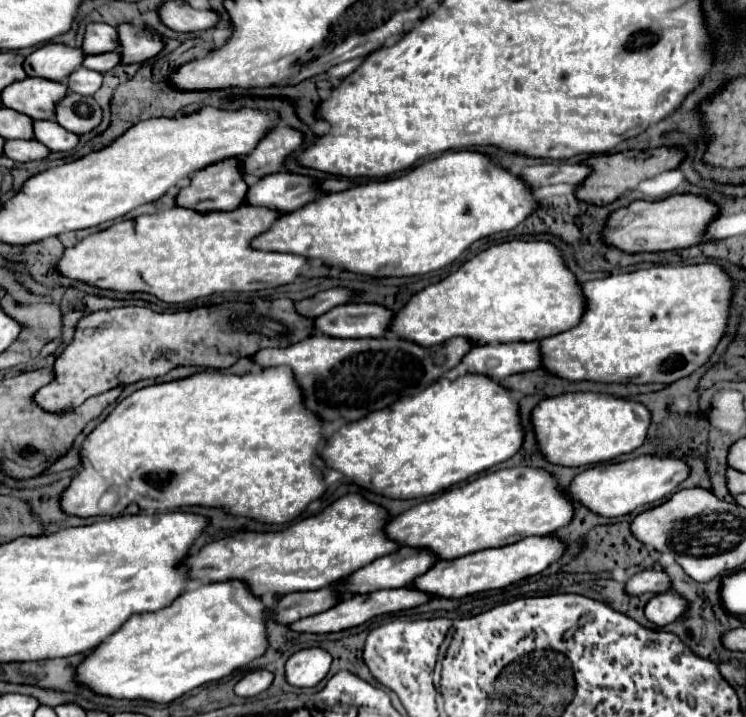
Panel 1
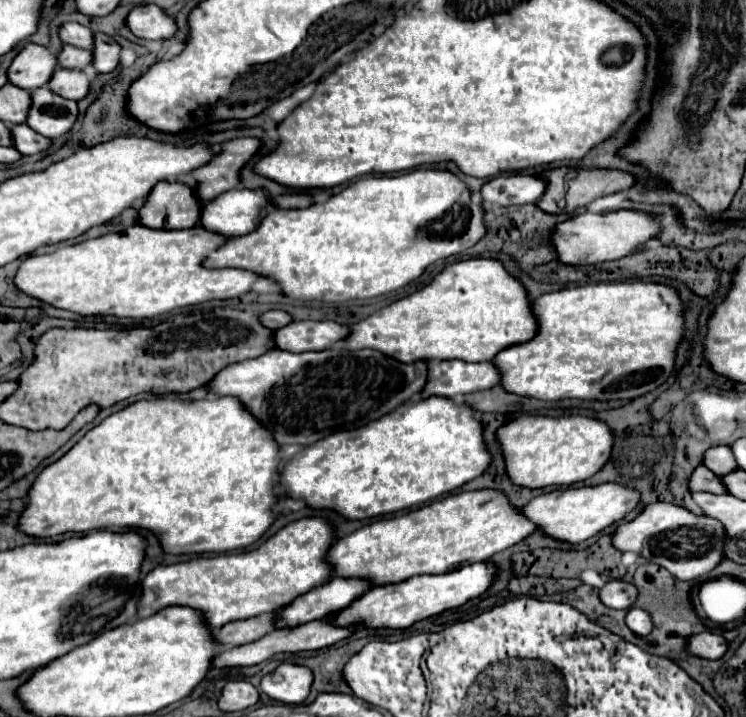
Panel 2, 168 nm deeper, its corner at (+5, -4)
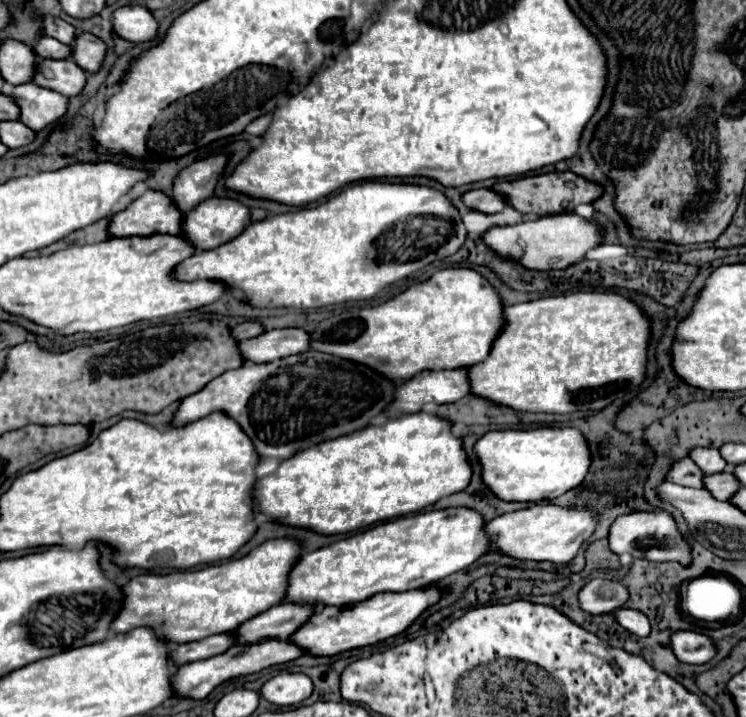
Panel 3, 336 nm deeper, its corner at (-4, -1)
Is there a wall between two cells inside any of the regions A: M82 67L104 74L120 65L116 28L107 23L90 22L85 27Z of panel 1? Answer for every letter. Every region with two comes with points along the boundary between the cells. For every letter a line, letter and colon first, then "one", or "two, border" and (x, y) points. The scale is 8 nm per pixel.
A: two, border (117, 50), (101, 52), (85, 55)

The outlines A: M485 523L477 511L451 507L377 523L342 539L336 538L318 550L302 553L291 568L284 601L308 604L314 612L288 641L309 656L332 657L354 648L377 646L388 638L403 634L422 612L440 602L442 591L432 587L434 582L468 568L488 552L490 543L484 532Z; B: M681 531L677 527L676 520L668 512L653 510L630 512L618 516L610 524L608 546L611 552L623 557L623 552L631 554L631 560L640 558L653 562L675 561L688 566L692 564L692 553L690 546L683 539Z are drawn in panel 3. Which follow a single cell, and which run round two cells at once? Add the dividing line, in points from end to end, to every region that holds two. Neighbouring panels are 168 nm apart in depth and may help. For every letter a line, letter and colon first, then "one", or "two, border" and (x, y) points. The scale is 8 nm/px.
A: two, border (431, 586), (407, 591), (384, 591), (351, 605), (325, 605), (314, 609)
B: one

